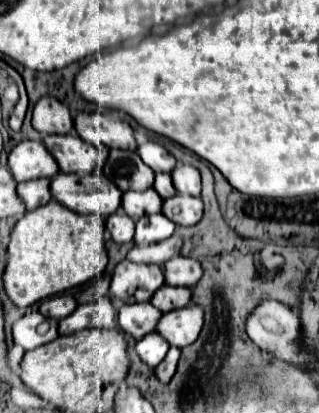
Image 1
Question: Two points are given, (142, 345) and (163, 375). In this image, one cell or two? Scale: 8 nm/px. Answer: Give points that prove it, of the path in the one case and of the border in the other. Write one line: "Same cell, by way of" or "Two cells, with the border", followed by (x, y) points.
Two cells, with the border (154, 368), (156, 368), (161, 362), (163, 362), (164, 357), (166, 357), (167, 352), (169, 351), (169, 348), (171, 346)

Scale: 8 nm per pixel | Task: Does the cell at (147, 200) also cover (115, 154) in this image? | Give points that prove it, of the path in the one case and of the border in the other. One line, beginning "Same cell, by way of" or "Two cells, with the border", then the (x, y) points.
Two cells, with the border (123, 192), (142, 192), (152, 188)

